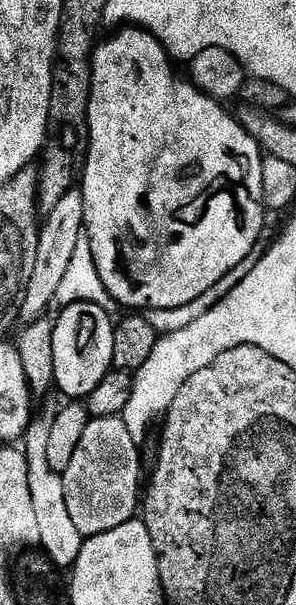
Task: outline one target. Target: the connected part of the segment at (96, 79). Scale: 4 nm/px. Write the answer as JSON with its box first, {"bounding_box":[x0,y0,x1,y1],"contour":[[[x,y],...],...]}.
{"bounding_box":[79,26,267,310],"contour":[[[125,26],[114,36],[109,36],[105,41],[98,43],[94,47],[91,53],[91,83],[89,85],[89,149],[88,155],[85,158],[85,174],[81,178],[79,189],[83,196],[83,206],[85,207],[85,222],[84,222],[84,235],[88,236],[89,242],[93,247],[93,258],[95,260],[95,266],[99,270],[101,275],[101,281],[103,286],[107,286],[108,293],[111,294],[118,302],[118,305],[125,310],[152,310],[154,308],[174,308],[175,306],[187,306],[191,302],[195,302],[203,294],[207,294],[212,288],[217,287],[226,279],[225,275],[228,272],[233,272],[249,255],[253,252],[253,247],[257,244],[257,239],[261,236],[261,231],[265,228],[265,215],[267,215],[267,209],[263,203],[263,197],[265,191],[261,185],[261,177],[259,175],[261,166],[263,163],[263,149],[260,144],[257,143],[257,139],[250,134],[247,129],[241,124],[240,119],[236,115],[232,116],[229,112],[224,112],[222,105],[218,101],[214,100],[212,96],[206,96],[196,84],[185,80],[181,76],[177,76],[174,61],[171,59],[168,52],[165,51],[165,47],[159,43],[151,33],[145,31],[144,28],[138,28],[136,26]]]}

